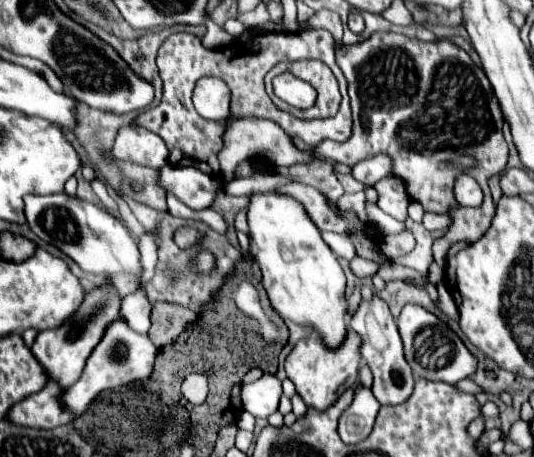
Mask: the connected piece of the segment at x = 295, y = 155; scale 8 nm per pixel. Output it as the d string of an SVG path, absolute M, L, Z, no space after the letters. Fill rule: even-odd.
M375 32L371 38L345 46L335 44L335 58L349 82L353 136L349 142L319 144L313 152L297 148L275 122L261 118L231 118L223 134L223 148L219 150L221 178L233 180L235 166L251 156L267 154L275 166L309 164L317 158L331 158L335 162L353 166L365 158L387 154L393 160L391 174L405 182L407 194L421 202L427 212L449 214L449 233L433 245L437 264L447 264L449 246L455 242L477 242L489 228L495 214L495 204L487 186L493 174L501 174L507 166L507 144L501 132L503 112L497 106L491 82L485 72L469 58L465 50L449 40L421 42L403 34ZM457 154L473 154L483 176L477 182L483 188L483 204L465 208L453 196L457 172L445 172L443 162Z

